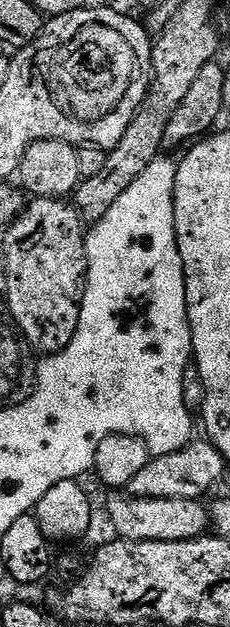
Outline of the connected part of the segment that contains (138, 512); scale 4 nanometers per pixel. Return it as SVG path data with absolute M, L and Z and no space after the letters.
M112 494L108 500L108 516L121 540L195 540L210 528L210 512L200 500L186 498L146 498Z

